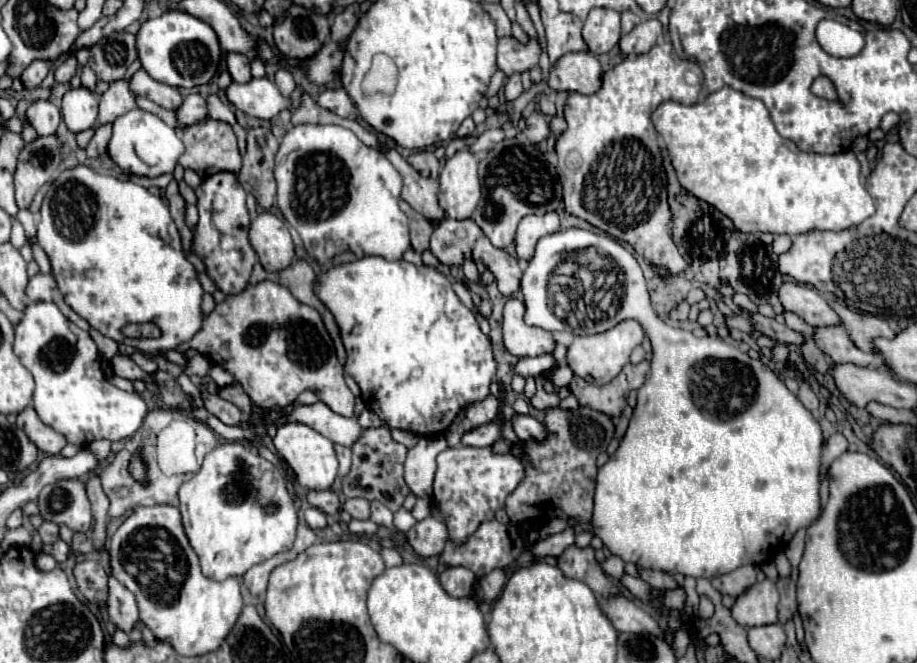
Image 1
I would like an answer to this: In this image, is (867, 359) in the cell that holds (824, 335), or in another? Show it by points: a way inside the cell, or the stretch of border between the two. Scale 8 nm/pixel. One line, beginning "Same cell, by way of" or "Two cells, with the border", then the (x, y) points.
Same cell, by way of (842, 353)

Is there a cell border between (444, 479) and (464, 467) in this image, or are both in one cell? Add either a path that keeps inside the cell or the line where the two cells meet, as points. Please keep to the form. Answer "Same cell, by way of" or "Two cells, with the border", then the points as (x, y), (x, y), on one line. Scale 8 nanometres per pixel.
Same cell, by way of (448, 466)

